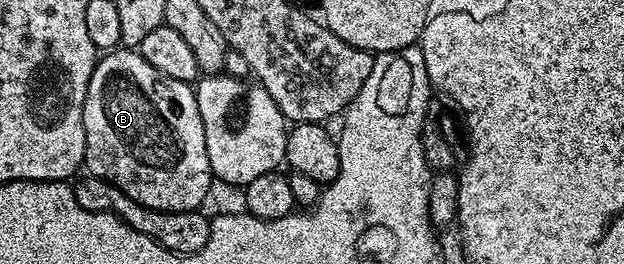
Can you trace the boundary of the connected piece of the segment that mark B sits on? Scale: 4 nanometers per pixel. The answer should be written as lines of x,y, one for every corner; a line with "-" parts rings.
117,48
97,61
90,76
84,101
86,152
83,169
98,176
114,188
126,192
130,200
138,200
146,208
162,212
200,210
212,190
214,179
210,156
206,156
206,132
198,112
196,91
189,83
162,76
158,68
150,68
136,48

